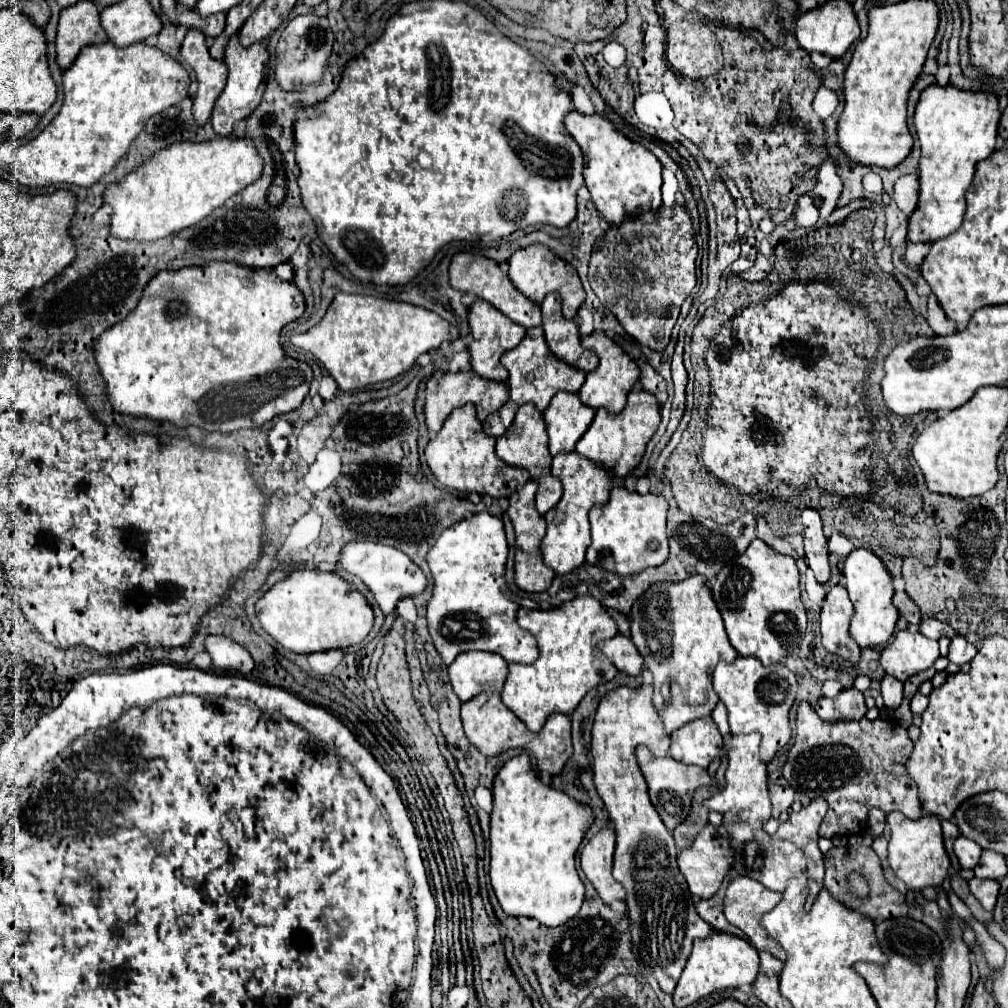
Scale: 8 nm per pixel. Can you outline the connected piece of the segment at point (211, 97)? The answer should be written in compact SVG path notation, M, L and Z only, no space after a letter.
M189 30L183 44L181 44L181 58L195 70L197 76L197 94L193 100L193 118L199 126L205 126L211 108L219 94L225 88L227 68L223 60L213 60L209 56L205 36L199 30Z

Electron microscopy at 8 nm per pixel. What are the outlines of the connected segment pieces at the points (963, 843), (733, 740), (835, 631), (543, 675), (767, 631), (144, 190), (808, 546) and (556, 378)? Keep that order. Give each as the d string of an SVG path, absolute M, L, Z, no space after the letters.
M959 836L955 840L953 850L955 850L955 856L957 856L961 868L975 868L979 858L981 858L981 852L983 852L983 848L977 846L977 842L973 842L965 836Z
M739 734L739 736L731 736L725 742L725 752L729 756L729 766L725 772L725 788L723 792L711 796L709 800L703 802L703 806L707 810L725 814L725 812L739 812L745 808L751 808L753 804L763 806L765 810L769 810L769 792L767 792L767 768L765 764L759 760L759 734Z
M833 586L827 596L825 604L821 608L821 634L823 634L823 646L845 658L851 664L857 664L861 660L861 648L851 640L849 636L849 620L853 616L853 604L847 596L847 590L843 586Z
M579 596L553 610L519 608L517 624L537 640L539 658L527 666L509 664L509 676L501 698L529 730L539 732L553 712L571 714L589 690L615 678L617 668L601 654L597 644L613 638L617 634L617 624L595 598Z
M753 540L747 546L747 550L741 554L739 564L725 566L725 570L721 570L721 574L717 574L717 578L709 584L709 590L723 616L729 642L739 656L753 656L761 660L763 666L771 666L777 664L793 648L797 648L799 642L803 640L807 628L807 614L799 598L799 572L795 560L791 556L783 556L775 552L765 542Z
M215 138L211 142L177 142L177 146L169 146L153 154L147 164L141 164L135 172L125 176L121 182L111 184L103 192L103 202L113 208L109 230L117 240L135 240L135 242L155 242L167 238L171 234L179 234L181 230L201 222L207 218L217 206L223 206L233 194L239 194L245 186L253 184L263 172L263 158L257 154L255 146L247 138Z
M805 508L801 512L803 522L803 536L805 536L805 558L809 568L815 572L817 582L829 580L829 552L827 552L827 538L821 530L821 518L813 508Z
M529 328L529 330L527 330L527 336L523 338L523 342L521 342L517 348L509 350L509 352L505 352L505 354L501 356L501 364L503 364L503 366L507 368L507 372L509 372L509 380L507 380L509 400L507 400L507 404L505 404L501 410L497 410L495 414L491 414L491 416L483 422L483 432L485 432L487 436L493 436L493 438L499 438L501 434L505 434L505 430L507 430L507 428L511 426L511 422L515 420L515 414L517 414L519 406L523 406L523 404L527 404L527 402L533 402L535 408L537 408L539 412L543 412L543 410L549 406L551 398L553 398L557 392L573 392L573 394L575 394L575 392L583 386L583 382L585 382L581 370L571 368L571 366L567 366L565 362L553 358L553 354L549 352L549 348L547 348L547 344L545 344L543 330L541 330L541 328Z

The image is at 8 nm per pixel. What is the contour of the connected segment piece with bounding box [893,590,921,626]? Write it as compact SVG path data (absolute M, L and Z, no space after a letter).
M897 590L895 594L893 594L893 604L897 606L897 610L899 610L899 614L909 622L909 624L913 624L913 626L917 626L919 622L921 622L921 614L919 614L919 608L913 604L913 600L905 594L905 592L901 592L901 590Z

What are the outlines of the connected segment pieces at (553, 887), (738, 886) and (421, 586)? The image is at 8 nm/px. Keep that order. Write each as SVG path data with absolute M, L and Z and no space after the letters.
M527 752L505 762L505 766L495 776L491 812L491 884L505 914L515 918L535 918L543 926L555 928L579 912L585 886L577 876L573 860L591 822L593 814L587 806L579 806L577 800L559 790L553 790L551 786L543 786L537 780Z
M735 876L735 878L729 882L729 886L727 886L727 894L725 894L725 900L723 900L723 914L725 914L725 918L727 918L733 926L737 926L739 930L743 930L743 932L747 934L747 938L751 940L751 944L753 944L759 952L765 950L765 952L773 954L777 960L783 962L783 960L785 960L785 952L783 952L781 946L779 946L773 938L769 938L767 932L759 926L761 914L773 910L779 900L781 900L781 894L779 894L779 892L767 890L763 884L759 884L757 880L747 878L747 876Z
M347 542L339 554L339 564L345 572L357 576L373 594L375 602L379 604L383 614L393 612L395 604L405 598L405 596L415 596L425 590L425 574L419 570L417 564L409 560L401 550L383 546L383 544L373 544L373 542Z

